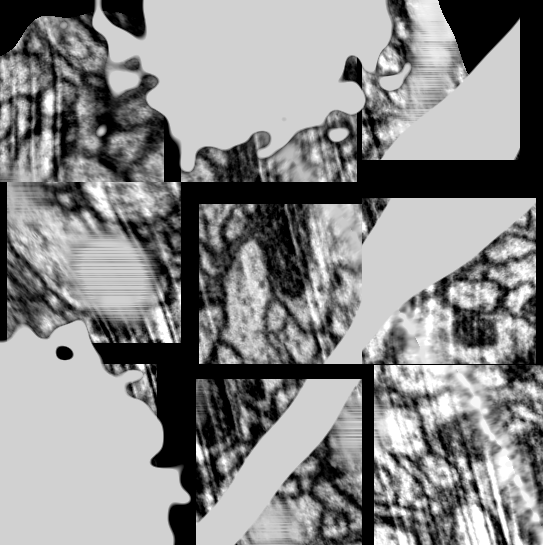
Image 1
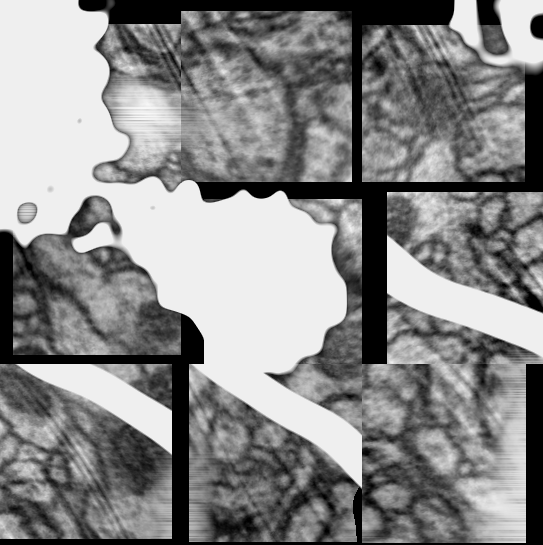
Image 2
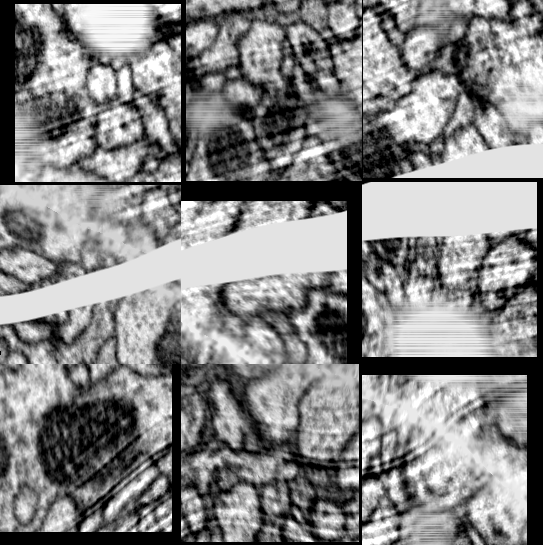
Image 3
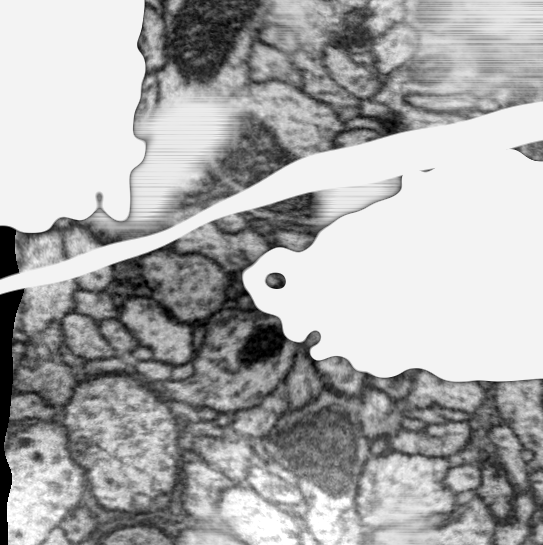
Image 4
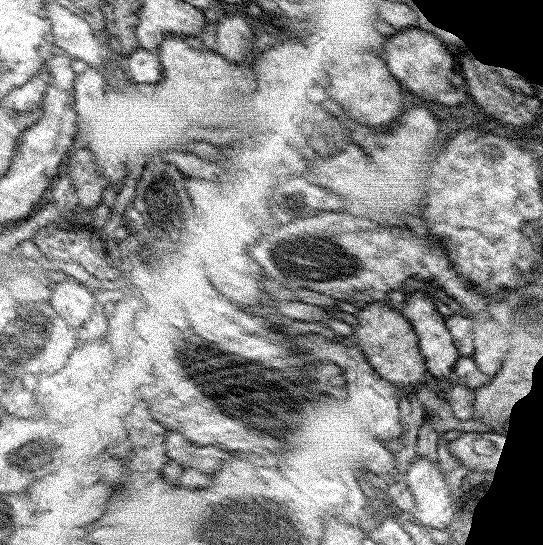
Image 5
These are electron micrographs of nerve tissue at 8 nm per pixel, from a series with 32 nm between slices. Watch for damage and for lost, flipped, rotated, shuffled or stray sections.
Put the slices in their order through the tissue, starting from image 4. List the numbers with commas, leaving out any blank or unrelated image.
4, 3, 2, 5, 1

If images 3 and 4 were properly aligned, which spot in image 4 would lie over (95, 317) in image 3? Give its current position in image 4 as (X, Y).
(334, 86)

